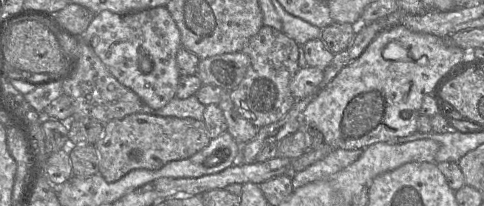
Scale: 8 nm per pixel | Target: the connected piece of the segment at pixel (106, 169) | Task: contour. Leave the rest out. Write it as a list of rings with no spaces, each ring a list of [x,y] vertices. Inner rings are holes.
[[[134,113],[106,123],[102,137],[94,146],[99,155],[99,174],[112,183],[132,170],[158,170],[171,161],[189,158],[210,140],[203,121]]]

